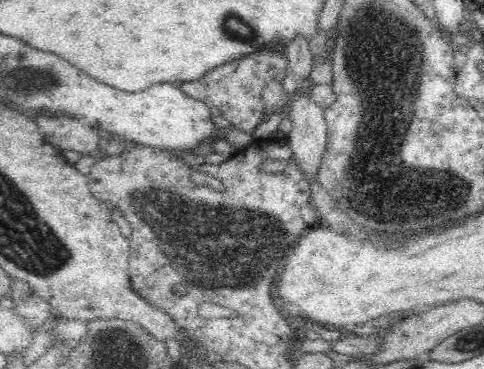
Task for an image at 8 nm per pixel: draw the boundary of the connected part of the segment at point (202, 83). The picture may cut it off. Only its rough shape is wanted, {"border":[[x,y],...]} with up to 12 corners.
{"border":[[287,51],[257,52],[179,87],[252,134]]}

